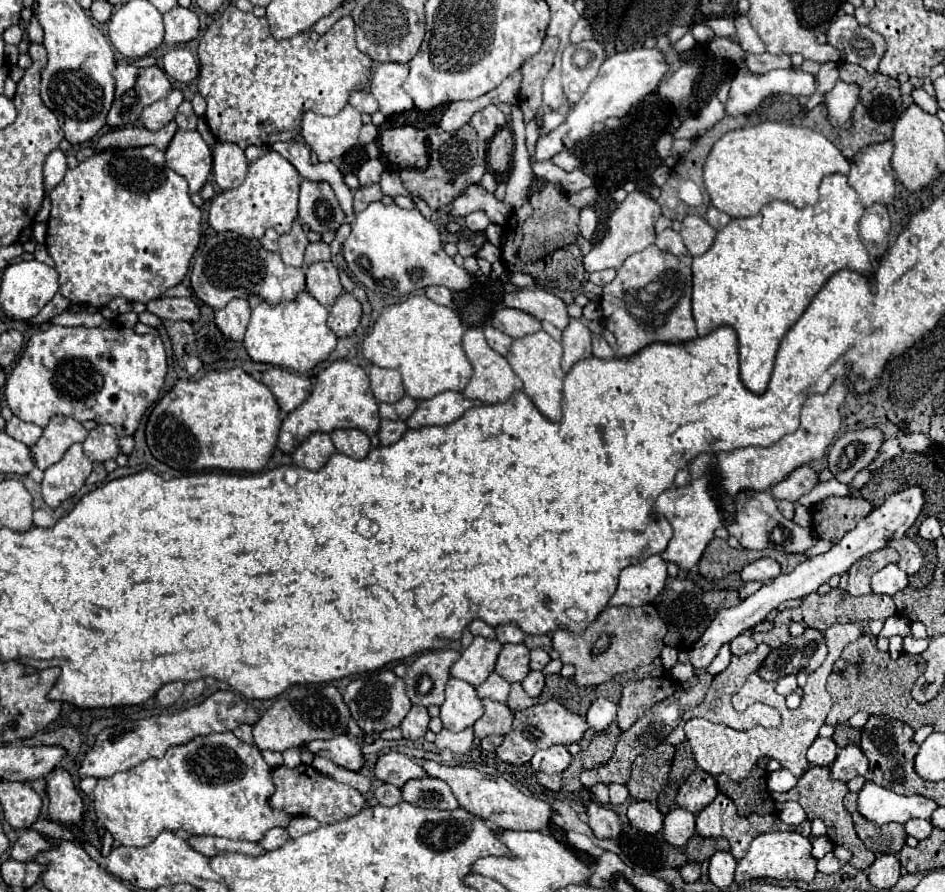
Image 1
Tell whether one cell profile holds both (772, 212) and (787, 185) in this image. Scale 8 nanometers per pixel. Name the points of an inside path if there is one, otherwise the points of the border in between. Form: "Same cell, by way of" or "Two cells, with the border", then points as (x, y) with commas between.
Two cells, with the border (733, 218), (754, 217), (771, 201), (786, 201), (800, 208), (815, 204), (816, 200), (818, 200), (819, 185), (826, 176)

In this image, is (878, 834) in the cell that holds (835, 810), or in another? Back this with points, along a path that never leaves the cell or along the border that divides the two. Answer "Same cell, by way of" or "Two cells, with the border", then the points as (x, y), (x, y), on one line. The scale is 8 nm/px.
Two cells, with the border (850, 792), (845, 795), (843, 803), (851, 812), (855, 831), (859, 839), (873, 853)

